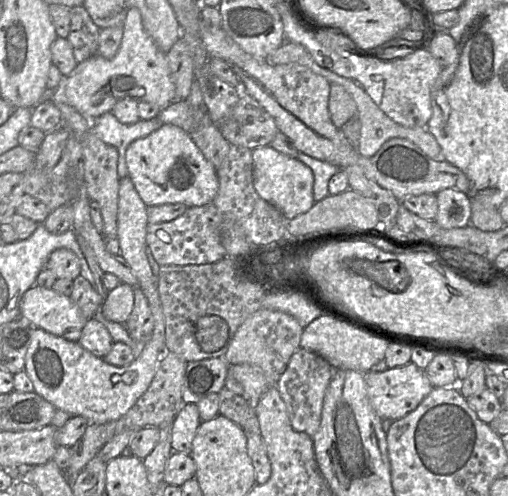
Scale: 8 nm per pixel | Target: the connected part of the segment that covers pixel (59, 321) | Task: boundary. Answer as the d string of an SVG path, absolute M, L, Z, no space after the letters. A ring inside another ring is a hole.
M37 284L20 299L20 317L33 327L72 342L79 340L88 321L70 297Z

